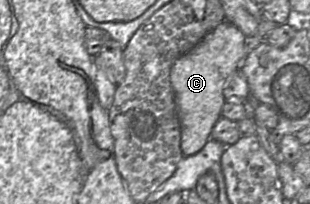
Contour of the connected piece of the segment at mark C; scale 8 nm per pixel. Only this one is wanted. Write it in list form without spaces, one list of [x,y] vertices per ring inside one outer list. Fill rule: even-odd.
[[[224,20],[190,51],[178,58],[170,70],[170,82],[181,128],[180,147],[184,156],[199,152],[210,139],[225,103],[223,90],[230,75],[246,57],[246,36]]]

